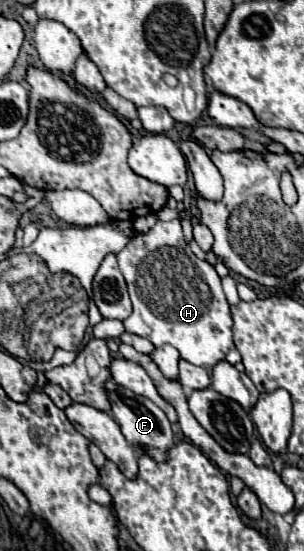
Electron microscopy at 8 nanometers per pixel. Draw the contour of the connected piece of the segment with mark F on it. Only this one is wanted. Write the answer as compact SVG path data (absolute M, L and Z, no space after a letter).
M108 381L106 389L108 389L110 403L112 403L112 415L118 419L122 433L128 439L128 443L138 453L144 453L144 455L152 457L154 461L168 461L168 453L170 453L172 445L176 445L176 439L174 439L172 425L170 425L168 417L164 415L164 411L158 409L152 401L134 395L132 391L116 385L114 381Z

